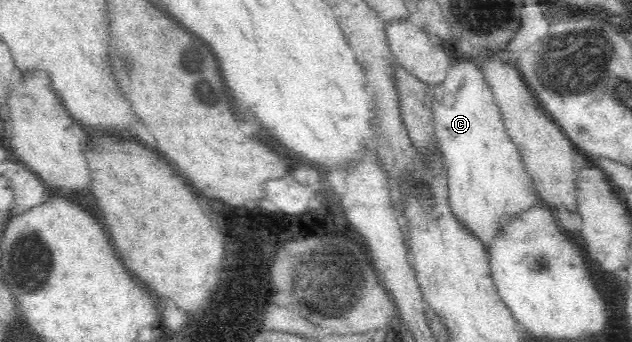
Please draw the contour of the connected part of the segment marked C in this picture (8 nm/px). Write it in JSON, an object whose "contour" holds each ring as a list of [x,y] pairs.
{"contour":[[[467,56],[455,63],[449,63],[442,87],[448,99],[431,104],[431,124],[436,148],[446,159],[450,206],[456,217],[488,246],[488,239],[496,230],[496,221],[539,203],[533,177],[528,173],[524,154],[520,152],[518,144],[512,140],[512,135],[508,134],[508,122],[504,120],[501,105],[496,99],[494,89],[479,68],[477,58],[471,59]]]}

